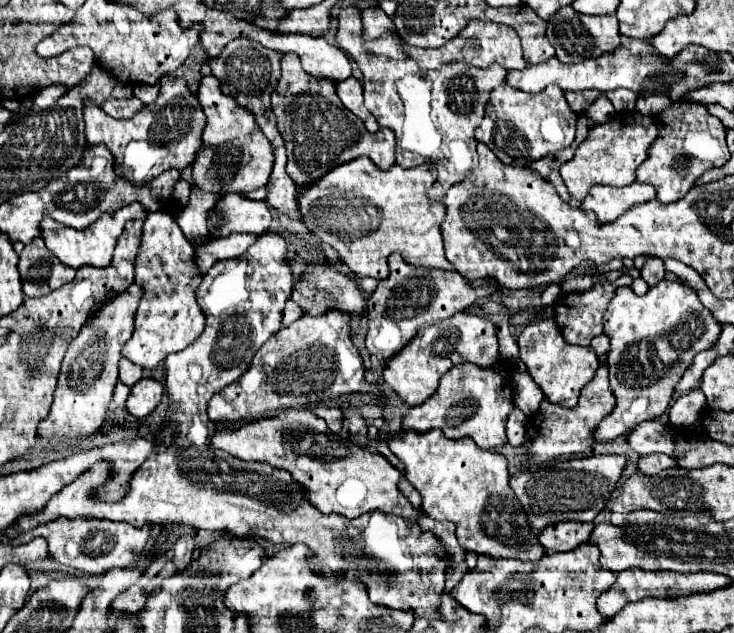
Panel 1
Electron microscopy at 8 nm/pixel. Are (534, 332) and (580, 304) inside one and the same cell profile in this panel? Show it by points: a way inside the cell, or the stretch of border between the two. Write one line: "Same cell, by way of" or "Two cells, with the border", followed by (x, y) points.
Two cells, with the border (553, 318), (559, 326), (565, 341), (583, 347), (591, 345)

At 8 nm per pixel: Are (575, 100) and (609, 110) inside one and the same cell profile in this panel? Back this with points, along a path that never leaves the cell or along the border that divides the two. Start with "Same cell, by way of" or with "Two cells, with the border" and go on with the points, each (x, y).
Two cells, with the border (584, 114), (584, 112), (588, 108), (590, 108), (590, 106), (595, 102), (595, 99), (599, 97), (601, 93)

